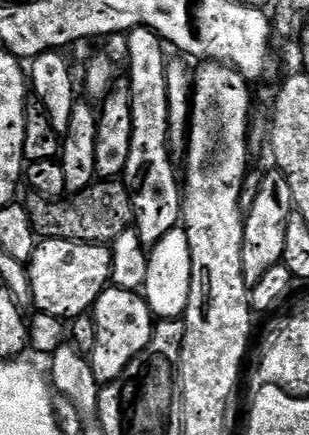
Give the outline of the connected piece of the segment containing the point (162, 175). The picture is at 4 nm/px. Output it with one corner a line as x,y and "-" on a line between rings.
132,28
127,34
127,40
129,40
129,81
127,81
127,87
131,91
132,96
130,98
131,106
131,118
134,120
134,125
131,126
131,150
130,158
127,160
126,168
123,173
123,181
126,187
132,193
134,214
136,216
135,229
138,232
138,236
141,239
142,245
152,246
159,242
159,238
163,238
163,234
167,234
167,230
178,227
183,220
183,184
179,179
179,172
173,169
173,156
169,153
171,151
171,143
169,140
169,116
168,116
168,86
167,86
167,74
168,64
170,57
165,56
167,51
167,45
158,32
152,32
150,28

